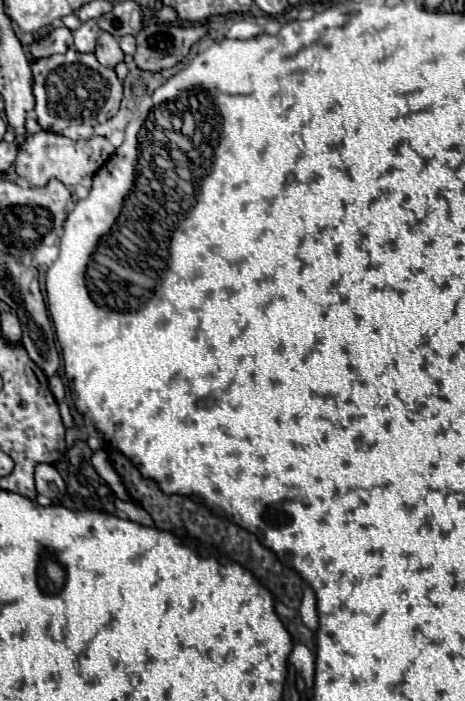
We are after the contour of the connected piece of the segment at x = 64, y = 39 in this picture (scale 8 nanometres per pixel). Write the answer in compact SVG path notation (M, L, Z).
M61 25L51 29L51 33L35 39L31 45L27 45L25 53L29 61L37 61L43 57L65 53L71 45L73 45L73 33L65 25Z

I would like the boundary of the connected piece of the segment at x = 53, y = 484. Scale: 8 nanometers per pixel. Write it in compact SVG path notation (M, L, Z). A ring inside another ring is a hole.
M37 465L35 469L35 485L37 485L37 493L49 499L61 499L65 495L65 481L61 479L61 475L57 473L55 467L51 465Z

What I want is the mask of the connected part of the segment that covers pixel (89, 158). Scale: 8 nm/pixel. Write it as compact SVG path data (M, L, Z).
M39 131L19 145L15 167L17 175L35 187L43 187L51 177L55 177L69 189L73 189L77 183L89 189L93 175L111 157L113 151L115 147L105 137L93 137L91 141L73 141L53 131Z

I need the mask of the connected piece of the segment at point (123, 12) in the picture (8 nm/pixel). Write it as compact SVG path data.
M119 1L115 3L113 11L103 15L97 23L103 31L123 37L123 35L135 35L141 29L141 7L135 1Z

